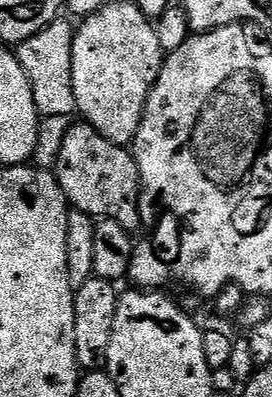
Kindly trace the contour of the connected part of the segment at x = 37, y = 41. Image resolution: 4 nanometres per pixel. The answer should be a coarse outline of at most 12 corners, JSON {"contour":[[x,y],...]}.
{"contour":[[65,17],[16,44],[38,116],[77,111],[74,24]]}

